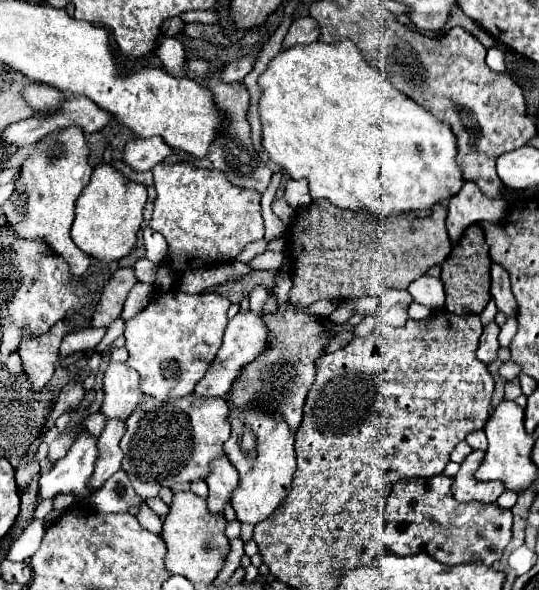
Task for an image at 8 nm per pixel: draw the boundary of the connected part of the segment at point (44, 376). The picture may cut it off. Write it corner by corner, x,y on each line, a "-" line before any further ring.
75,314
73,318
57,322
47,334
41,334
41,338
23,338
19,344
19,356
23,362
23,368
27,370
29,380
33,382
33,390
41,390
53,376
55,372
55,362
59,356
59,344
61,338
75,330
75,328
85,328
89,326
83,316

